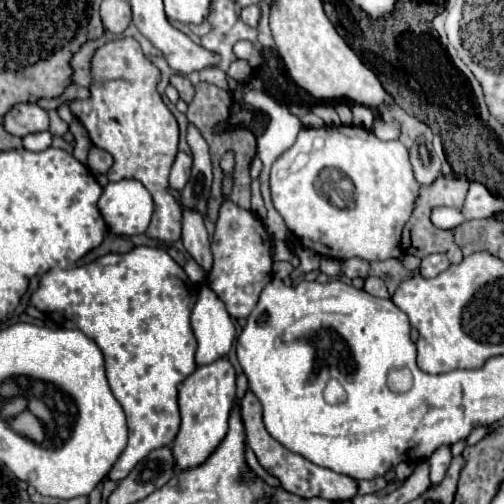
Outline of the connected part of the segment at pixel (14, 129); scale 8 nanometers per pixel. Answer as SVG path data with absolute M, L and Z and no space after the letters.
M18 103L4 115L4 129L18 137L48 131L48 113L36 103Z

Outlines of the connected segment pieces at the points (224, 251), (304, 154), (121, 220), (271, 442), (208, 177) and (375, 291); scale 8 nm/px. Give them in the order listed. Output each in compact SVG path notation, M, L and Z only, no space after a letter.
M226 199L220 207L220 217L216 221L212 241L214 263L208 275L210 279L208 285L224 301L228 313L234 319L246 319L252 313L262 289L272 279L270 249L272 249L272 237L268 235L262 221L254 213L244 211L230 199Z
M330 125L330 127L304 127L296 139L296 143L286 149L272 165L270 169L270 193L272 193L272 203L274 209L284 217L288 229L302 241L302 245L322 257L332 257L332 259L350 259L350 257L362 257L366 261L380 261L380 259L390 259L390 257L400 257L402 249L400 249L400 237L402 237L402 229L408 221L408 217L414 209L414 201L418 197L418 189L420 183L414 179L414 171L412 165L408 161L408 149L400 143L400 141L382 141L378 139L370 129L364 127L350 127L350 125Z
M136 179L108 183L98 201L100 215L116 235L140 235L148 229L154 211L152 195Z
M246 391L244 399L240 401L240 407L242 407L242 421L244 421L244 427L246 427L246 441L248 441L250 449L258 457L258 463L272 477L276 477L286 491L290 491L298 497L322 497L322 499L328 499L328 501L352 499L356 495L356 481L352 477L334 473L332 469L326 469L326 467L320 467L320 465L304 459L302 455L288 451L282 443L278 443L264 427L264 423L262 423L262 405L260 405L260 401L256 399L256 395L252 391Z
M192 123L188 125L186 141L188 147L192 149L194 165L192 165L192 177L180 193L180 205L204 213L210 195L210 185L212 185L212 165L210 165L208 145L202 133L198 131L198 127L194 127Z
M366 277L364 291L370 293L370 295L374 295L374 297L382 297L382 299L388 299L390 297L388 295L388 289L384 285L384 279L380 279L380 277Z

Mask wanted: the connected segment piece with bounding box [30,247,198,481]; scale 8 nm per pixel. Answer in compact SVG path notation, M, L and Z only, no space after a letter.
M136 247L128 253L108 253L84 267L48 269L48 273L40 277L38 289L30 295L32 307L46 313L66 329L80 329L86 337L96 341L104 355L110 389L128 417L130 431L128 447L108 473L112 481L124 479L152 449L170 445L180 429L178 385L196 369L196 339L190 327L190 313L196 303L196 295L198 287L188 279L184 269L166 251L156 247Z

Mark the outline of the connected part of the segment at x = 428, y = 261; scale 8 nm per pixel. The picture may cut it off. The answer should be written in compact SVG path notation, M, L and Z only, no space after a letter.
M428 255L428 257L424 257L422 259L422 265L420 265L420 273L424 275L424 277L436 277L438 273L442 273L442 271L446 271L450 267L450 261L448 261L448 257L444 257L444 255Z

